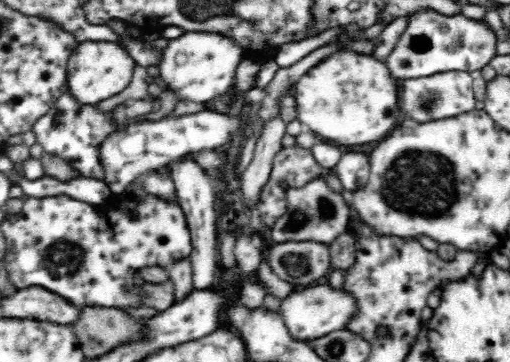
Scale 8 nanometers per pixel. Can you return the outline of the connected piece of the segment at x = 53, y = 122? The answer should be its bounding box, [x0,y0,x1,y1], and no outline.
[33,89,122,180]

